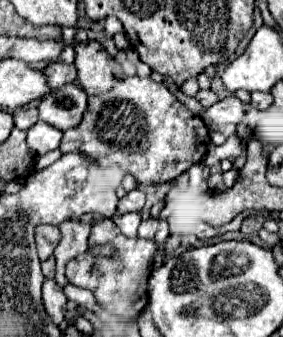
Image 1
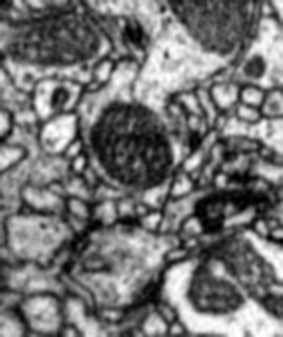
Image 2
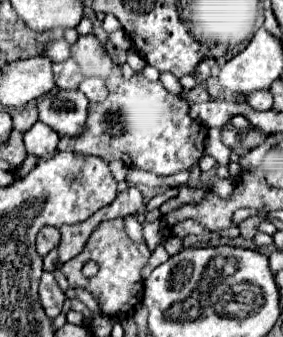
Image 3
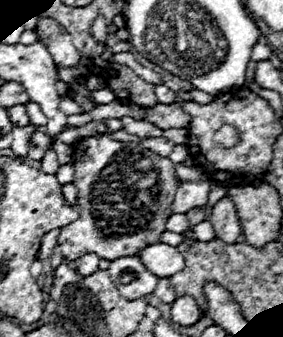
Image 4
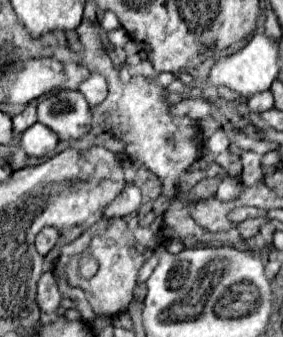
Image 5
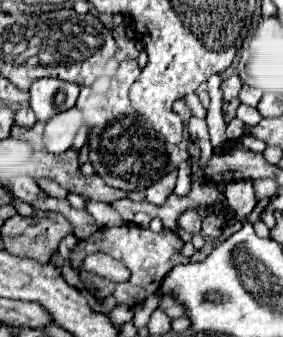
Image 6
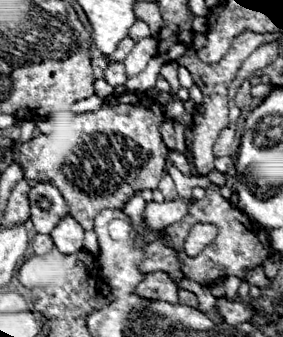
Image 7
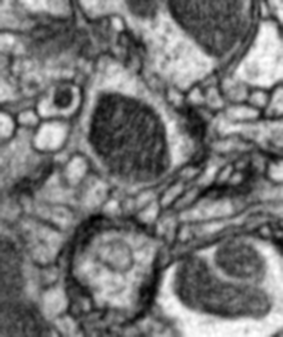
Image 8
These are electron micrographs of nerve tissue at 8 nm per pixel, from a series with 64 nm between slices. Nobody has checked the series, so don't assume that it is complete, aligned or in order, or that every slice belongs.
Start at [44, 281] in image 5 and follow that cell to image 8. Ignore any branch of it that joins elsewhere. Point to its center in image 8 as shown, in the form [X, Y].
[74, 335]

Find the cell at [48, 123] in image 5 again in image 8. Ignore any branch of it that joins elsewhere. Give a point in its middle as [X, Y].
[61, 100]

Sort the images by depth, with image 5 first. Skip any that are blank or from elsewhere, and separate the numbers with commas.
5, 3, 1, 7, 8, 4, 2, 6

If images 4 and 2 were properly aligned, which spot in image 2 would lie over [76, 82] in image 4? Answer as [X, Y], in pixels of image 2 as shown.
[250, 164]

